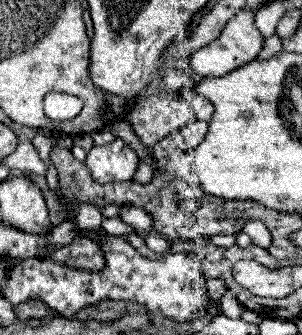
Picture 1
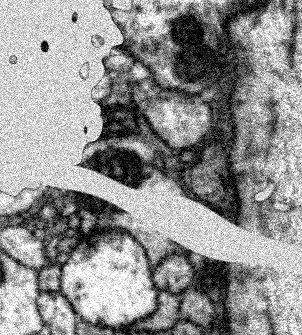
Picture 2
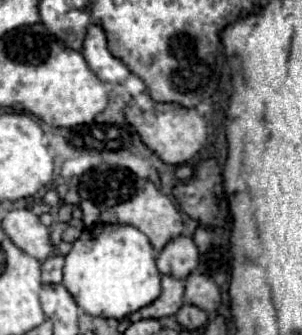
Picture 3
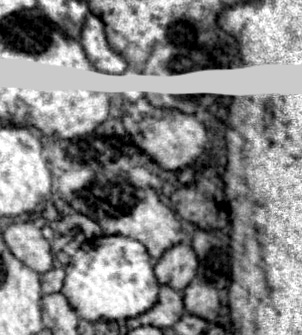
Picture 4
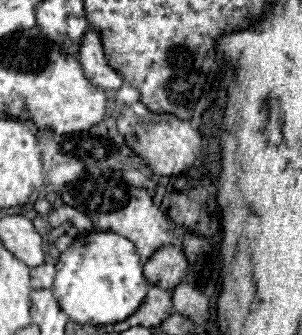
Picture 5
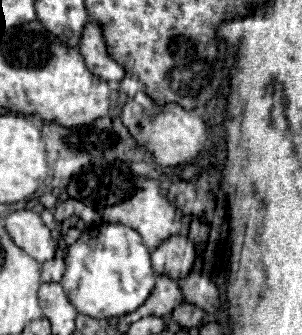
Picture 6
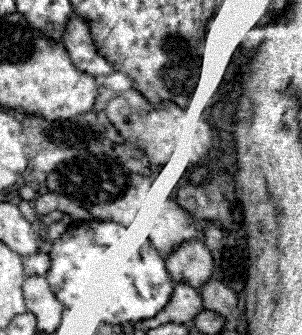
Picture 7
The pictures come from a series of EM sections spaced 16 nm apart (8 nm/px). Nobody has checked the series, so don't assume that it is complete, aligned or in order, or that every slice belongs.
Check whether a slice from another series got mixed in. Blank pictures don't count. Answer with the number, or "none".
1

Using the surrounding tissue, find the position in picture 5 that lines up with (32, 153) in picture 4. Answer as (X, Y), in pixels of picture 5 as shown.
(27, 146)

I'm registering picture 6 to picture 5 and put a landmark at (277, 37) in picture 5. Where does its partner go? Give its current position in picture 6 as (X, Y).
(278, 23)

